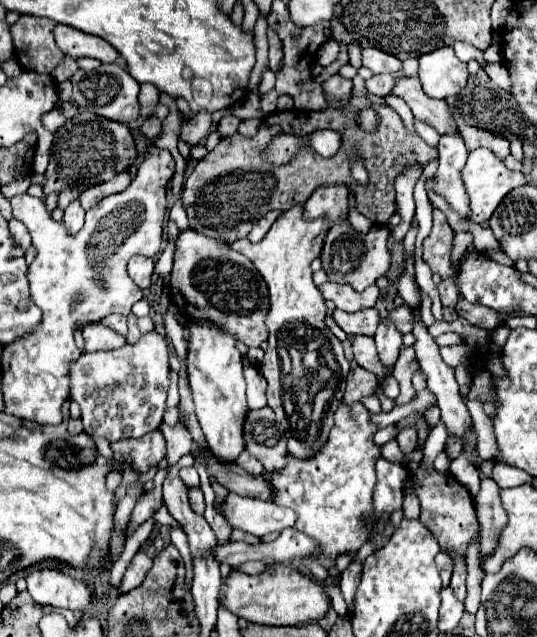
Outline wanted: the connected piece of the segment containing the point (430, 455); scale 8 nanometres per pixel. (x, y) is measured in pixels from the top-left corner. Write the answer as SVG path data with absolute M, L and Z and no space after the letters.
M439 422L431 430L431 434L427 436L427 442L425 442L425 448L423 448L423 466L433 468L433 462L437 458L437 454L445 450L445 440L447 440L447 428L443 426L443 422Z

